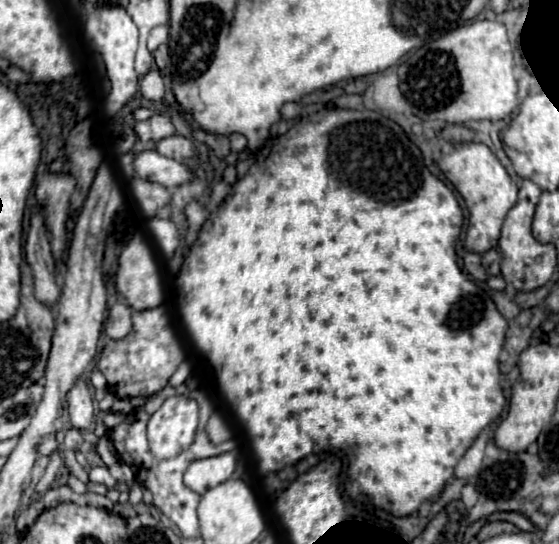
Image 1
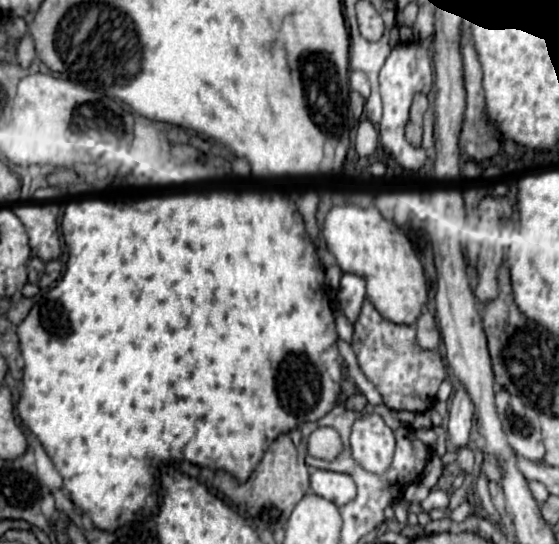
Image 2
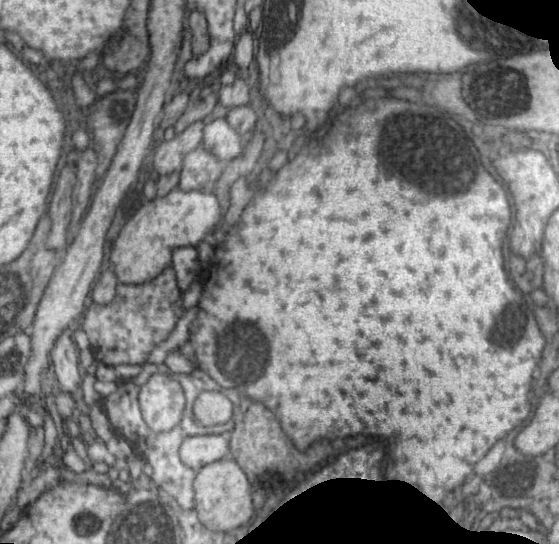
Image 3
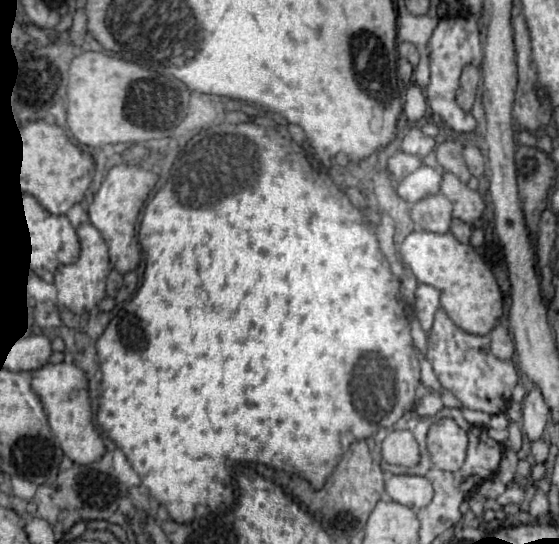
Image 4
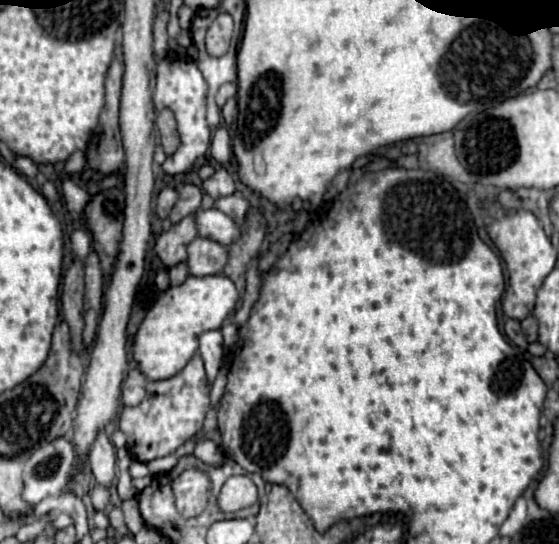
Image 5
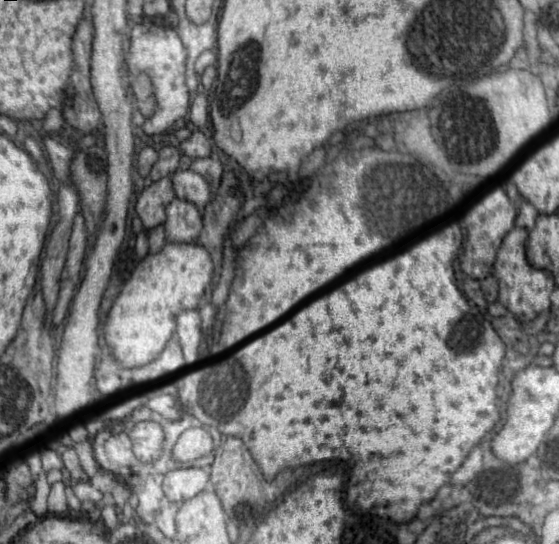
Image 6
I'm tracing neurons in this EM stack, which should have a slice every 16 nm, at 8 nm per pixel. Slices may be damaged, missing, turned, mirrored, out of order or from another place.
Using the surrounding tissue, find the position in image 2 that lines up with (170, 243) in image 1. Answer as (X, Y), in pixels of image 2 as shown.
(330, 233)

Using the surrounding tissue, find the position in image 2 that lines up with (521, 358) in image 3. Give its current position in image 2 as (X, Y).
(39, 348)

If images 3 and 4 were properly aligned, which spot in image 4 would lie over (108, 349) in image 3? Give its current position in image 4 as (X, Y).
(493, 399)

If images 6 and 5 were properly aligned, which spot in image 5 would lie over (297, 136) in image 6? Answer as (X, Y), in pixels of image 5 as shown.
(321, 164)

